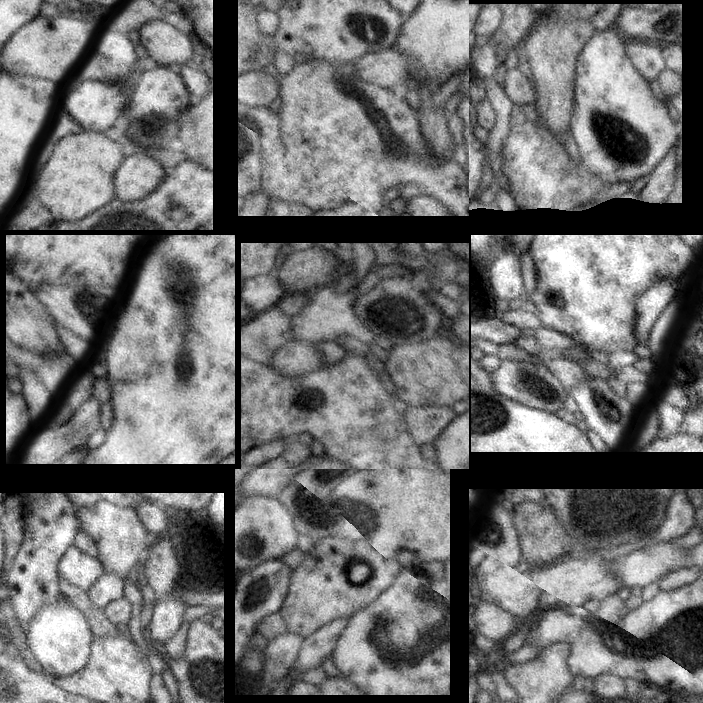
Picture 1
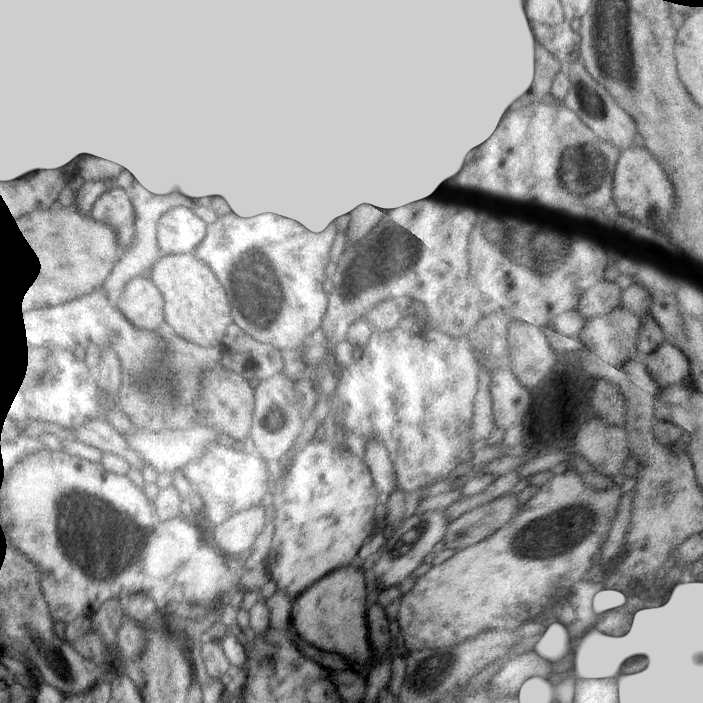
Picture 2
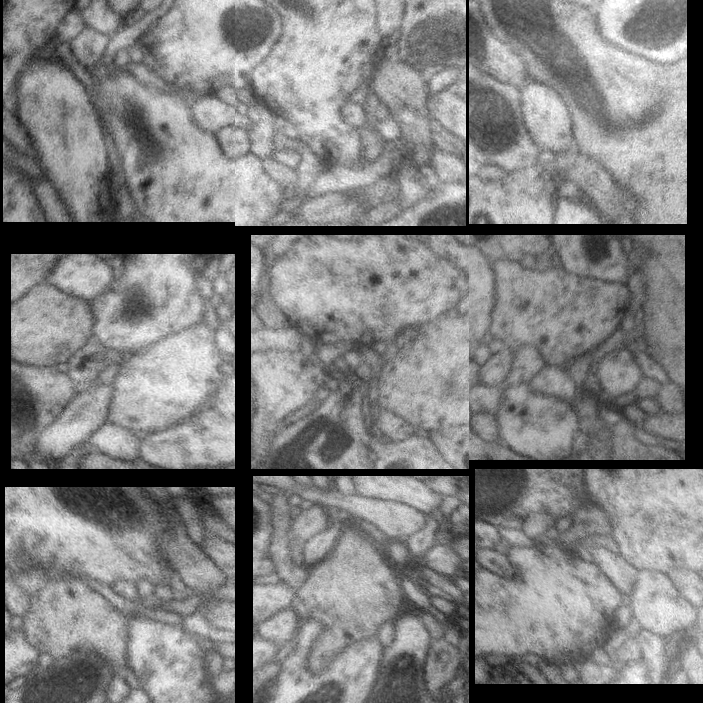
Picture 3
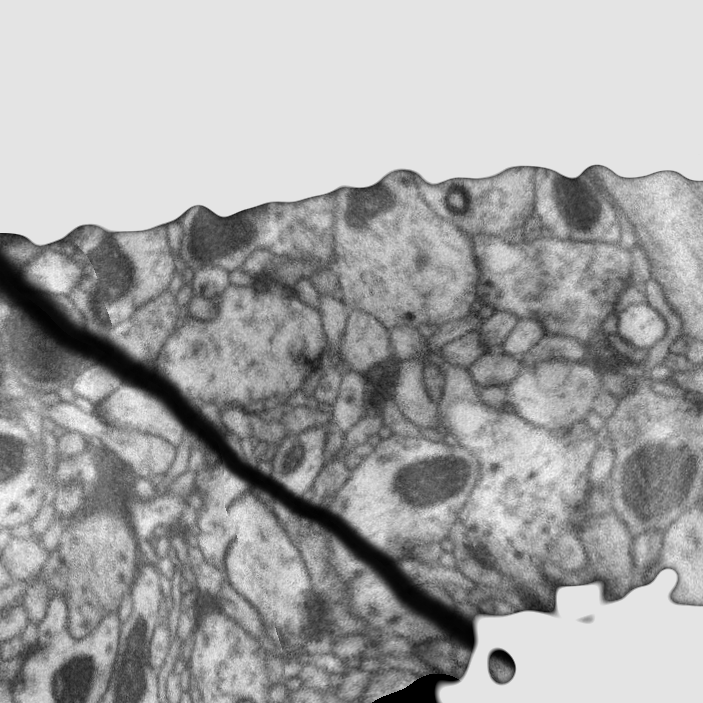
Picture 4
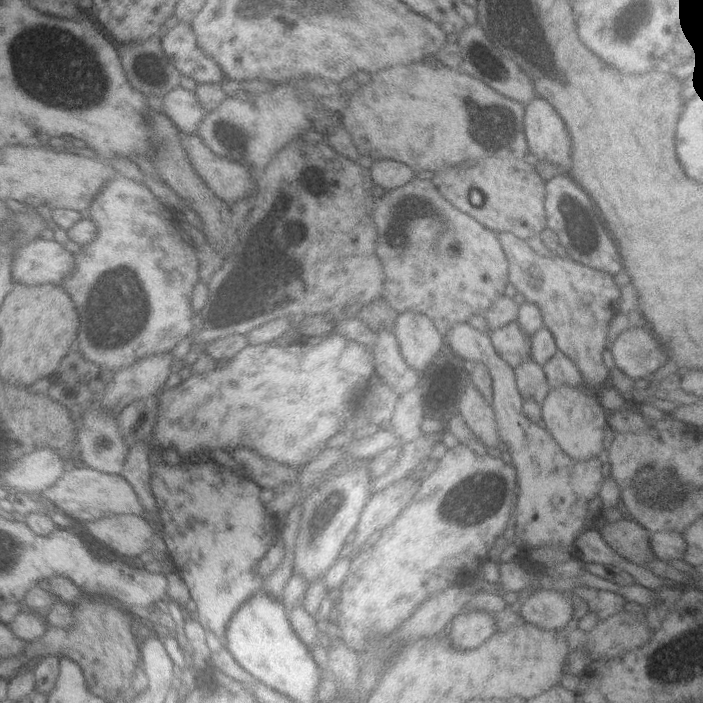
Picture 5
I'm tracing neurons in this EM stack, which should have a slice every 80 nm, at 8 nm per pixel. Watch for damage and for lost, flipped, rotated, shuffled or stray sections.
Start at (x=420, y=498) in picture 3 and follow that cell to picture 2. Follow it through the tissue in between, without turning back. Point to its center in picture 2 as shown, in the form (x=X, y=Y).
(x=227, y=484)

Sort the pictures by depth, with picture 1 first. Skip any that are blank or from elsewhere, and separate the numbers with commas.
1, 2, 5, 4, 3

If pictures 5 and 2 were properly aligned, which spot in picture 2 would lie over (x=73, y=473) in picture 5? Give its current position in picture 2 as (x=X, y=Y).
(x=234, y=455)

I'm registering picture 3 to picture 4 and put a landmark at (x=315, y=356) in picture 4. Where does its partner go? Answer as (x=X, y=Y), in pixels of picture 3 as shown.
(x=615, y=617)

